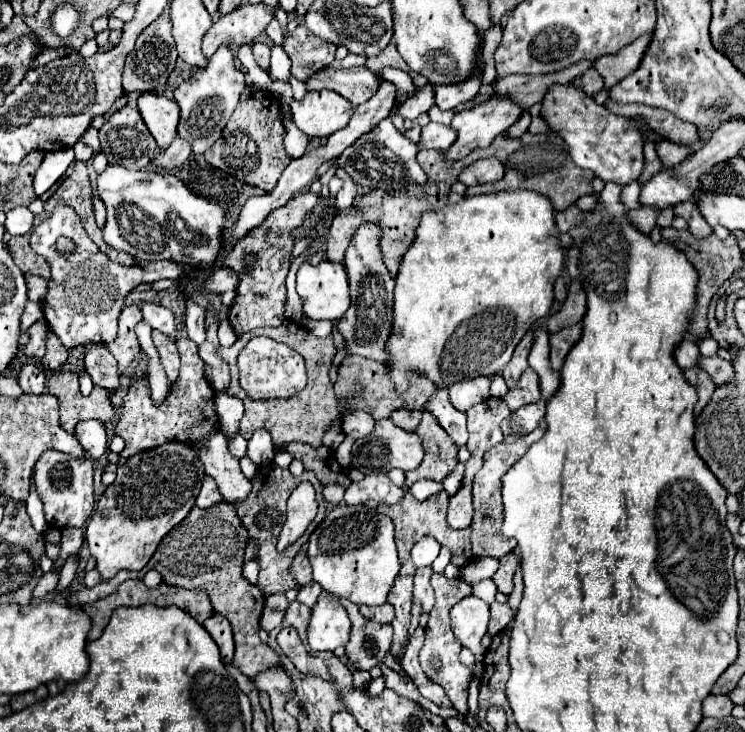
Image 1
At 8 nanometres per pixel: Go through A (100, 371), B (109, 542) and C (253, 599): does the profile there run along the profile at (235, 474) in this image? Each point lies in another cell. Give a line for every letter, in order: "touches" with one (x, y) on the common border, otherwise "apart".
A: apart
B: touches (200, 461)
C: touches (229, 502)

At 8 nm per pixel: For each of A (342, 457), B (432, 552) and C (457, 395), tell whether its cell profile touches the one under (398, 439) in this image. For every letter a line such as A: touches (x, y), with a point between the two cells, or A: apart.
A: touches (350, 453)
B: apart
C: apart

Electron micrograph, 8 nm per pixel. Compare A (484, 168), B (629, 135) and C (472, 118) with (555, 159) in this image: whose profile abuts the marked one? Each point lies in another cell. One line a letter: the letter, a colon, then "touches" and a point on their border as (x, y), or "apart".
A: touches (498, 159)
B: touches (570, 156)
C: touches (494, 139)

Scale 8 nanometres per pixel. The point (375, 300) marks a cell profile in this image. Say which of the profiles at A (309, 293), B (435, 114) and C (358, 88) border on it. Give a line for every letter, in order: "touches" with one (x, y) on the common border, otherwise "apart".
A: touches (349, 291)
B: apart
C: apart

